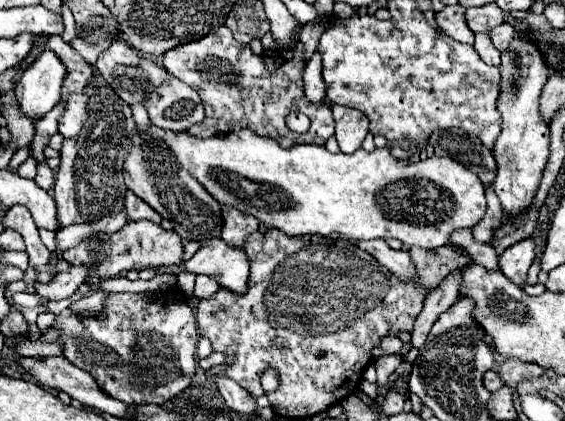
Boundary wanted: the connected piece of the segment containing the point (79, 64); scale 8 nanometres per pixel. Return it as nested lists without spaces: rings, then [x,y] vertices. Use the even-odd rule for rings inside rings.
[[[33,36],[33,48],[37,44],[43,44],[43,50],[51,50],[65,64],[65,68],[67,68],[67,76],[63,80],[63,94],[65,96],[73,94],[73,92],[81,92],[83,86],[87,86],[87,82],[91,80],[91,64],[87,64],[75,48],[65,44],[61,40],[61,36],[51,36],[51,38]]]

